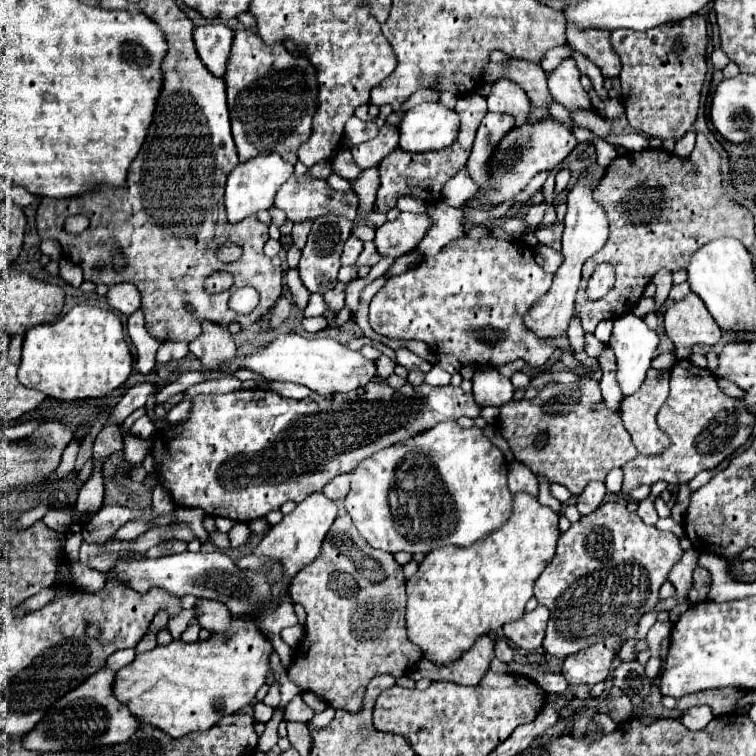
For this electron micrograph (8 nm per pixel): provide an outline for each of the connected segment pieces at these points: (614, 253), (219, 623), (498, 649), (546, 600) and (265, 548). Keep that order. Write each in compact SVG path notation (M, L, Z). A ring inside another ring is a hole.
M699 133L697 135L697 145L689 157L679 157L675 153L669 153L665 149L645 149L637 153L627 153L619 155L617 159L611 161L611 165L605 171L605 177L601 179L599 187L595 189L595 201L605 209L605 215L609 219L609 239L605 247L595 253L593 257L583 263L583 279L577 291L575 307L581 313L581 325L585 331L595 331L597 323L603 319L617 319L623 313L633 311L637 301L643 295L645 285L651 281L651 277L659 269L685 269L689 263L689 257L693 251L697 251L701 245L719 239L719 237L737 237L745 247L751 247L755 239L755 223L753 223L753 213L743 207L741 203L733 201L723 187L723 173L721 173L721 155L711 147L709 139ZM609 263L615 269L615 285L613 289L597 301L591 301L587 297L587 283L597 265Z
M199 599L197 609L199 609L197 619L203 629L207 629L209 633L227 635L231 623L233 623L233 617L231 617L229 609L225 609L225 605L221 605L219 601L211 601L211 599Z
M499 635L499 637L495 639L495 657L497 657L499 661L503 661L503 663L513 661L513 649L509 647L509 643L505 641L503 635Z
M603 503L591 515L581 517L569 527L569 531L561 533L553 561L535 581L537 601L551 611L551 619L543 639L545 651L563 659L597 641L619 635L627 627L635 625L647 611L651 611L659 603L659 589L667 581L671 567L679 563L681 555L683 549L675 533L659 531L653 525L645 525L637 513L629 513L621 503Z
M317 491L317 493L309 493L309 497L305 497L301 503L297 503L297 507L283 517L281 523L273 525L263 541L257 545L257 549L253 551L251 557L243 557L239 559L239 567L249 567L249 569L257 569L261 567L263 561L267 561L269 557L271 559L277 559L281 561L283 569L285 569L285 575L291 579L297 571L301 571L307 563L311 563L317 555L319 555L319 549L321 549L321 543L329 531L329 527L333 525L335 517L337 517L337 503L331 501L329 497L325 497L323 491Z

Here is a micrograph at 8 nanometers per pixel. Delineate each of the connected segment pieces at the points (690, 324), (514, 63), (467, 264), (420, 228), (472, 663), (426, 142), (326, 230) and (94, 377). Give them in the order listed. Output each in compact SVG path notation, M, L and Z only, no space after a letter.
M693 291L665 311L665 333L675 343L677 359L687 359L691 355L691 347L697 343L707 343L707 345L719 343L723 335L723 331L715 325L711 313L705 309L705 303Z
M509 57L507 63L489 61L483 71L485 83L493 83L501 77L515 81L529 95L529 99L535 107L547 105L551 101L551 95L547 91L545 71L539 65L533 65L533 63L529 63L525 59L517 59L517 57Z
M457 239L445 245L435 257L423 257L423 261L401 275L387 279L387 283L375 293L369 305L371 329L391 339L419 339L429 345L435 355L455 355L463 365L505 365L515 359L525 359L531 367L541 367L555 349L575 353L569 337L553 337L553 341L541 341L535 333L525 329L525 313L541 299L553 283L553 273L545 273L533 255L533 249L521 241L505 239Z
M399 213L395 221L387 221L377 229L375 247L381 255L403 255L419 245L431 227L429 213Z
M489 635L477 637L477 643L473 643L471 649L465 651L463 657L459 657L453 663L437 665L431 663L431 669L413 669L411 677L415 681L429 677L433 681L453 681L459 685L477 685L485 671L489 669L489 661L493 659L493 639Z
M419 103L405 111L401 121L403 151L435 151L455 141L459 119L439 103Z
M327 213L325 217L317 217L317 221L313 221L307 245L303 249L303 257L299 261L301 281L311 293L323 295L337 285L337 271L341 267L339 255L343 251L343 243L347 241L351 229L353 229L353 221L349 221L347 217L341 217L337 213Z
M79 303L61 319L35 325L25 333L19 381L43 391L47 397L61 401L103 397L121 387L131 371L133 357L125 343L123 323L115 311Z

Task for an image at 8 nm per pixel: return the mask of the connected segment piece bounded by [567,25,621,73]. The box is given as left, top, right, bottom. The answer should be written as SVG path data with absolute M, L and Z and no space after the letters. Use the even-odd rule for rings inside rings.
M569 25L567 43L571 47L575 47L577 51L581 51L587 59L597 63L603 73L619 73L621 63L619 63L617 53L611 49L607 31L595 31L595 29L581 31L581 29Z

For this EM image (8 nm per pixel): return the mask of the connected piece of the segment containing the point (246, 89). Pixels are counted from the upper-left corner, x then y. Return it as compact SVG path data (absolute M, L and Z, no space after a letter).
M235 31L231 57L223 75L227 85L227 105L231 115L231 131L237 145L239 161L263 153L281 153L289 163L297 163L297 149L311 137L313 115L317 111L317 73L307 57L293 55L283 43L265 45L263 39L253 31Z

